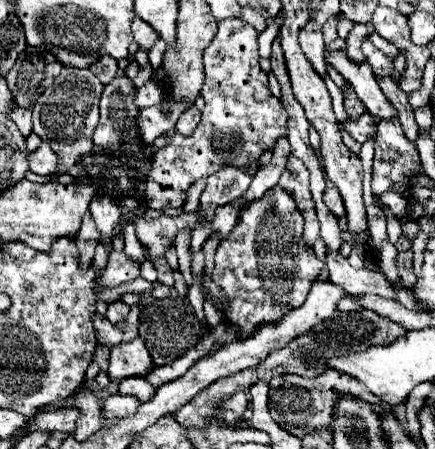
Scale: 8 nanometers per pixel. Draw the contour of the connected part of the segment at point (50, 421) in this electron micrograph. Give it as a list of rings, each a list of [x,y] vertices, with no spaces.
[[[69,407],[69,409],[53,409],[41,413],[35,423],[31,425],[31,431],[65,431],[73,433],[75,431],[75,421],[79,417],[79,409]]]

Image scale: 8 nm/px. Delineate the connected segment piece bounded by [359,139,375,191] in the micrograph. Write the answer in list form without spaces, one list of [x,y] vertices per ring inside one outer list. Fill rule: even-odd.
[[[375,139],[365,141],[361,147],[361,153],[359,153],[359,157],[363,161],[363,169],[365,169],[365,191],[369,191],[369,187],[371,187],[371,165],[373,165],[373,145],[375,145],[373,141]]]

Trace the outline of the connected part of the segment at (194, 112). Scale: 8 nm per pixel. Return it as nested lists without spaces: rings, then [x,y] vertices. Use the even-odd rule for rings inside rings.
[[[193,105],[193,107],[187,109],[185,113],[181,113],[181,117],[179,117],[179,121],[177,121],[177,131],[183,133],[183,135],[193,133],[193,129],[195,129],[197,123],[199,123],[199,117],[201,117],[201,113],[199,113],[199,109]]]

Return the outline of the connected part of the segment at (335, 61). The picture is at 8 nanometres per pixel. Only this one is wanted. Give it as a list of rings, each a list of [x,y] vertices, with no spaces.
[[[341,49],[325,51],[325,59],[345,77],[345,81],[353,87],[353,91],[357,93],[357,97],[361,99],[361,103],[367,107],[371,115],[381,117],[381,119],[397,117],[393,105],[387,101],[383,91],[379,89],[379,83],[369,63],[353,61],[347,55],[347,51],[341,51]]]

